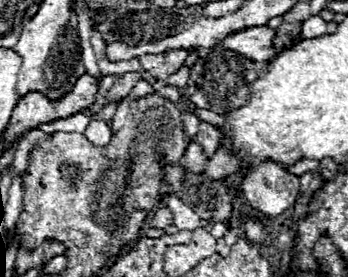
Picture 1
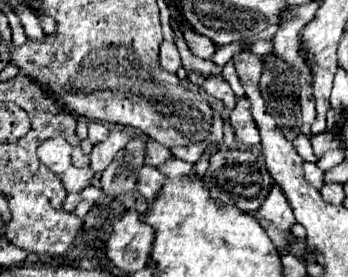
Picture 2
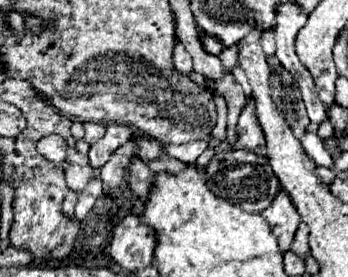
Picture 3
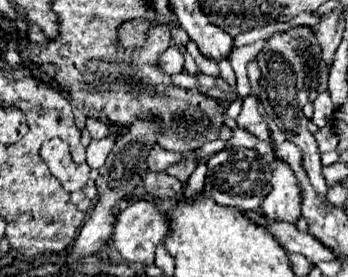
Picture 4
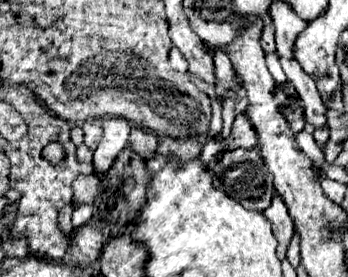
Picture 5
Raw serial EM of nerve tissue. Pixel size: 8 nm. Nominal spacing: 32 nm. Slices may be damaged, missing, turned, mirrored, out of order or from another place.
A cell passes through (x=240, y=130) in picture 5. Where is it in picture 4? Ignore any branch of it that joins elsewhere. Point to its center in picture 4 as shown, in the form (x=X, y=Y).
(x=250, y=119)

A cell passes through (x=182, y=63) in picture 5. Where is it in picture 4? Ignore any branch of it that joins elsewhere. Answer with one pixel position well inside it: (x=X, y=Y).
(x=171, y=62)

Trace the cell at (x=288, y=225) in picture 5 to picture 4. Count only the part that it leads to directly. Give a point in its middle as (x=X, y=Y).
(x=285, y=204)

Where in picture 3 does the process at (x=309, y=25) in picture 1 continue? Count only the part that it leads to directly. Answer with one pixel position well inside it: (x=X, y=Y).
(x=294, y=266)

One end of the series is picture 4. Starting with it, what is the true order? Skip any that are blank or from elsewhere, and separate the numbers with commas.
4, 1, 2, 3, 5

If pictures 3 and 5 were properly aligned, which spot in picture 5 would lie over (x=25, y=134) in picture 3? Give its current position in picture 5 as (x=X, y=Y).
(x=27, y=141)

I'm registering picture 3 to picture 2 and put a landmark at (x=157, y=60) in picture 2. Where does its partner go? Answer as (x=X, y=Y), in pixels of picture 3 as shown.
(x=167, y=65)

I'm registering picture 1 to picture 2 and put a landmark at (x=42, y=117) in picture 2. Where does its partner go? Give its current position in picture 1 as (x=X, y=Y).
(x=142, y=270)

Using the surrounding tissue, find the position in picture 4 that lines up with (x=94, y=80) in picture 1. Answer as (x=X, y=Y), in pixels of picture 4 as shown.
(x=222, y=49)

